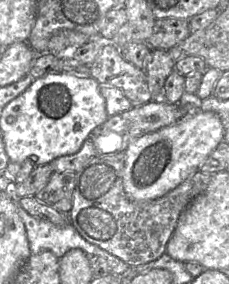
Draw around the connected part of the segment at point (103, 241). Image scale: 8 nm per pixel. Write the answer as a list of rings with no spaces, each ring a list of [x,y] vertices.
[[[125,152],[99,154],[75,173],[73,204],[69,222],[89,243],[119,258],[130,267],[145,265],[160,258],[174,233],[179,216],[201,194],[213,174],[196,171],[179,186],[154,200],[134,200],[123,188]]]

